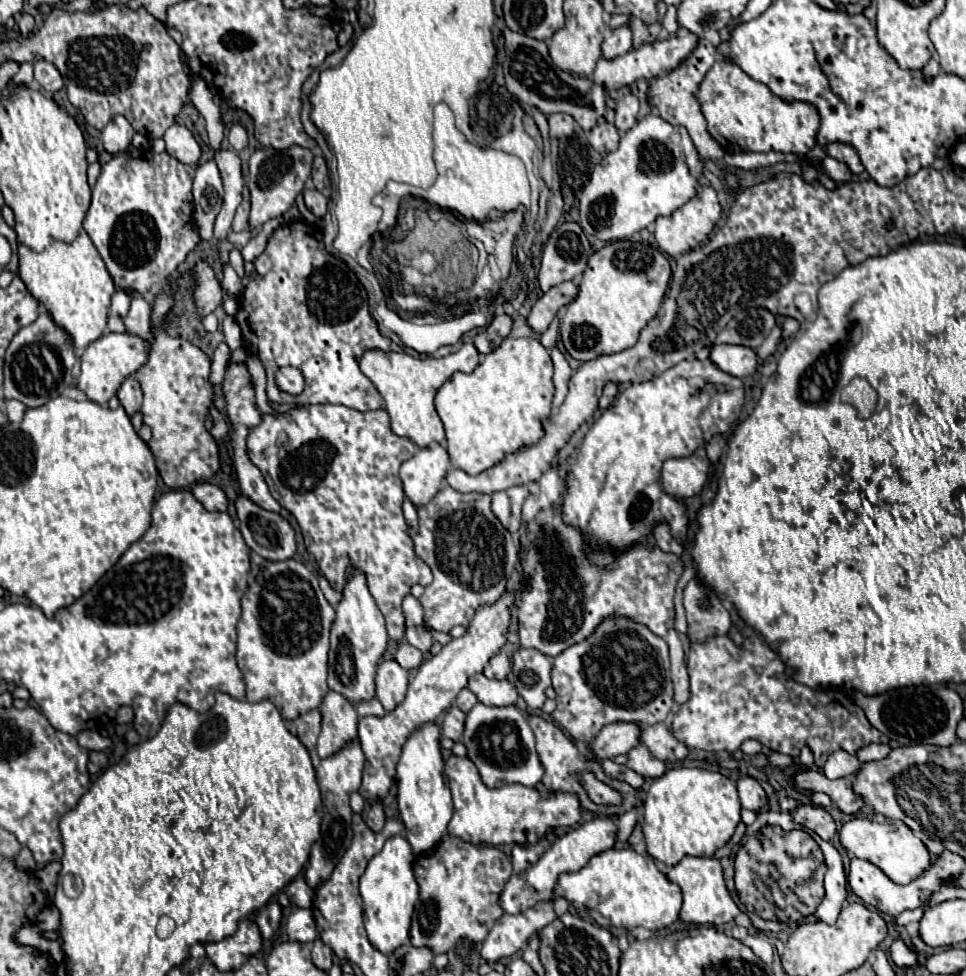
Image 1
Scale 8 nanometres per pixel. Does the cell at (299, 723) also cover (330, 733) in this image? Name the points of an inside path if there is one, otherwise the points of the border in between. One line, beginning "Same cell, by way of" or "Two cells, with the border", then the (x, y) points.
Two cells, with the border (318, 709), (321, 713), (321, 733), (319, 734), (319, 739), (317, 740), (316, 745), (316, 753), (318, 754), (319, 760)

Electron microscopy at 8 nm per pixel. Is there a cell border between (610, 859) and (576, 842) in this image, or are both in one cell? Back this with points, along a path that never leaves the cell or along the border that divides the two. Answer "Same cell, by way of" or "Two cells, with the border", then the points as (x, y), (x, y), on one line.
Two cells, with the border (552, 899), (559, 874), (581, 870), (589, 862), (591, 856), (617, 846)

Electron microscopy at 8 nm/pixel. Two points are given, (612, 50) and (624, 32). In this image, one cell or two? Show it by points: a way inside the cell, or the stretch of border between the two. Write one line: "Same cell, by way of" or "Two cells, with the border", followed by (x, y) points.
Same cell, by way of (621, 48)

